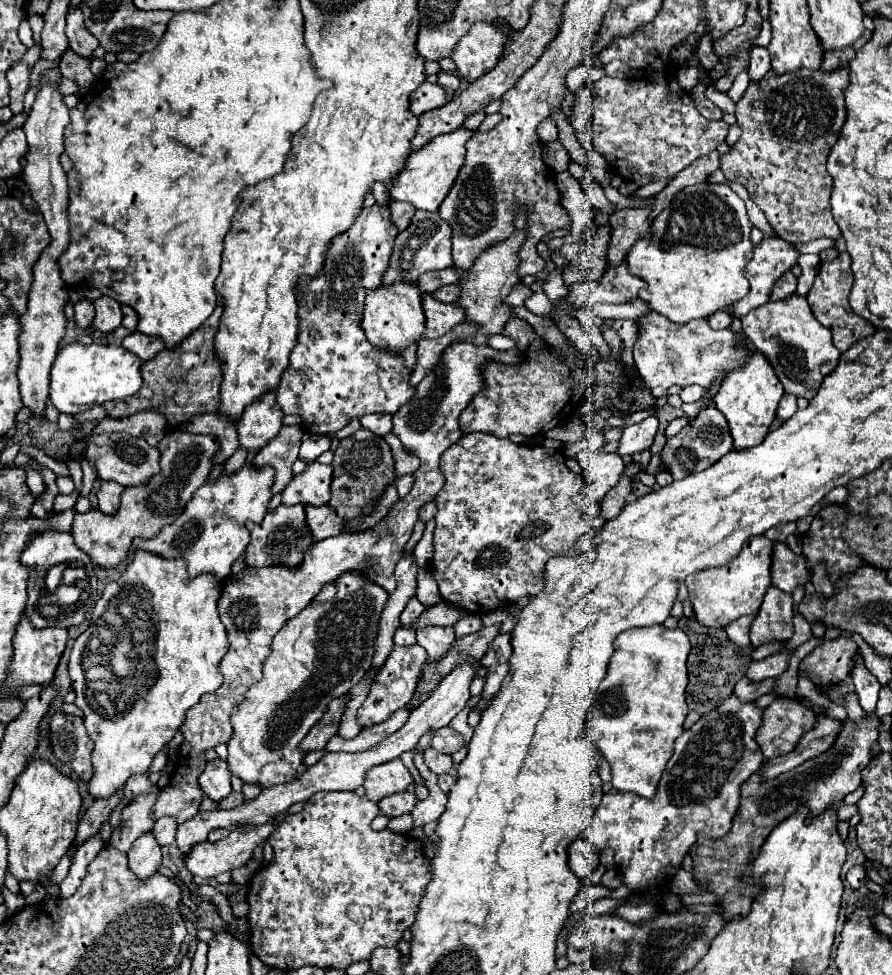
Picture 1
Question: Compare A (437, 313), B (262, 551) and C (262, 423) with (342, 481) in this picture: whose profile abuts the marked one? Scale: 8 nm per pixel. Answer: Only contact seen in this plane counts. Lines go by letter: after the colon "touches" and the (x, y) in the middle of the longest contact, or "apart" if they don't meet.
A: apart
B: apart
C: apart

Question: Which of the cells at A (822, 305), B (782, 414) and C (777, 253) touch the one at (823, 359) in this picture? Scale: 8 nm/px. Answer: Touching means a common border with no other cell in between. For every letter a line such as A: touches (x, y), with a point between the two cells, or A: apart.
A: touches (822, 324)
B: touches (791, 394)
C: touches (755, 308)

